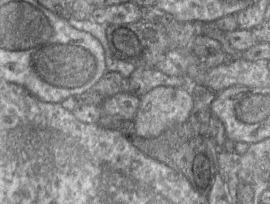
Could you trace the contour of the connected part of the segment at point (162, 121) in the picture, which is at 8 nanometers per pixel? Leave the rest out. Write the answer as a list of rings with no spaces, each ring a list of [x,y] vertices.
[[[157,87],[140,98],[134,118],[136,134],[155,138],[167,129],[185,123],[193,109],[194,96],[190,88]]]

